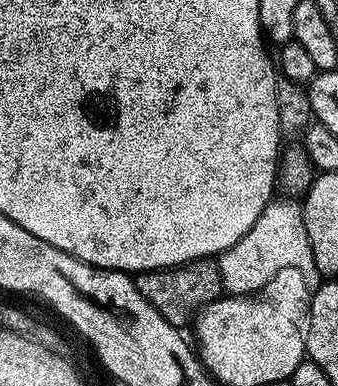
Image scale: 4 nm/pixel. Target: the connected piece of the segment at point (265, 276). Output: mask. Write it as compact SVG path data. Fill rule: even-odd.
M296 202L284 203L288 204L268 204L258 222L254 222L254 226L250 226L250 230L242 234L238 242L234 242L234 246L220 253L220 283L225 293L243 298L251 297L263 290L283 268L298 270L309 286L321 279L320 272L314 266L314 254L310 238L306 234L303 207Z

